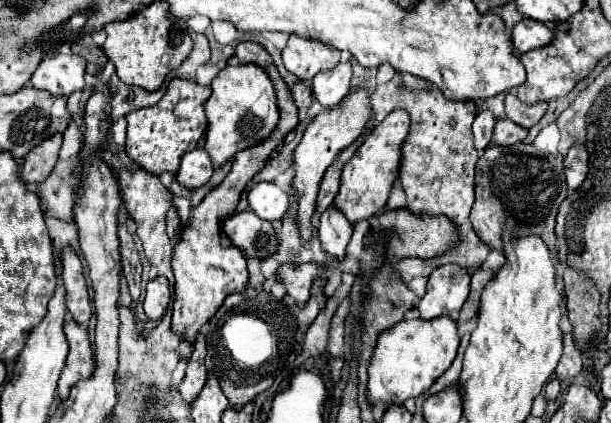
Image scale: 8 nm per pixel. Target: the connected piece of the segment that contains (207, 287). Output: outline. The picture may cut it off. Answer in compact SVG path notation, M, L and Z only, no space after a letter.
M239 43L235 49L235 57L239 59L239 63L257 63L259 67L263 67L267 71L267 75L271 77L275 89L277 89L277 101L279 101L279 109L281 109L281 121L277 127L277 133L273 133L273 137L269 137L269 141L263 141L259 147L255 145L255 149L243 149L241 153L237 153L233 167L229 171L229 175L223 179L223 183L219 187L215 187L209 195L205 195L205 199L193 207L191 219L181 235L181 241L175 245L175 255L173 255L173 271L175 271L175 305L173 305L173 333L177 333L181 339L185 339L187 343L195 343L201 327L205 323L209 323L209 319L219 311L221 303L225 301L227 295L231 293L239 293L245 291L249 287L249 271L247 271L247 259L243 255L243 251L239 251L237 247L229 247L223 249L219 235L221 235L221 219L229 217L235 213L239 197L245 189L245 185L251 181L251 177L261 171L271 155L271 151L285 139L285 135L289 131L295 129L297 125L297 107L291 95L291 89L287 87L287 83L283 81L283 77L279 75L271 55L265 51L263 45L259 43Z

